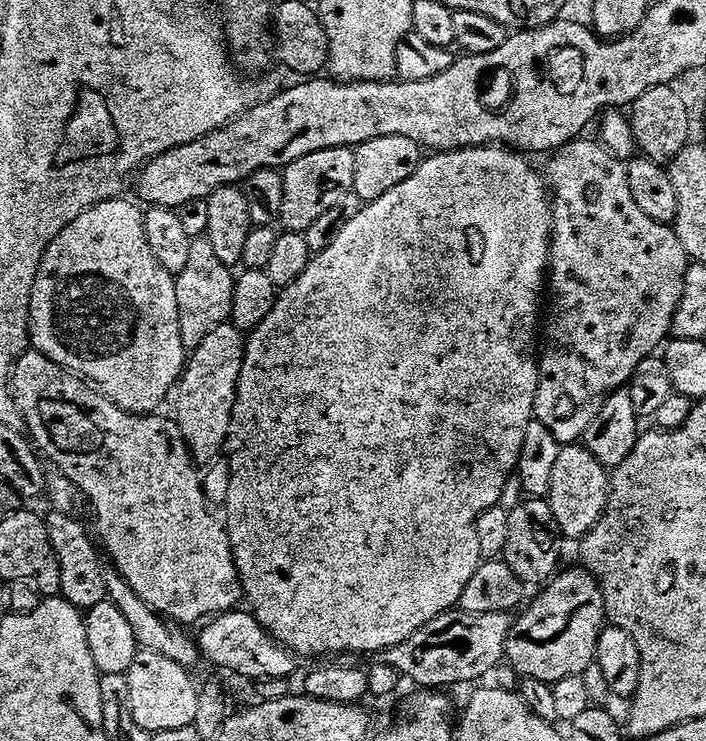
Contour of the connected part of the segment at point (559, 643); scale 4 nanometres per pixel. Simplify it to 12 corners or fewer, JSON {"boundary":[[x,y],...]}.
{"boundary":[[561,571],[504,647],[547,686],[593,667],[606,627],[591,572]]}

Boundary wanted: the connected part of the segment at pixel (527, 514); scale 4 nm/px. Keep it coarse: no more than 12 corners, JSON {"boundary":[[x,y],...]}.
{"boundary":[[547,499],[508,516],[502,559],[525,586],[551,581],[566,537]]}

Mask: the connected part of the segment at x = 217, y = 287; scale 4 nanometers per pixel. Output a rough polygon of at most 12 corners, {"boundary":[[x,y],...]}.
{"boundary":[[193,239],[175,277],[180,333],[197,348],[229,323],[233,269]]}

